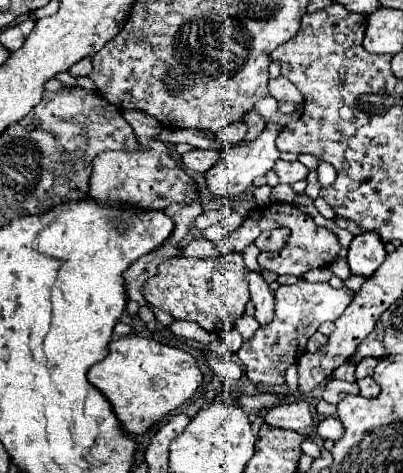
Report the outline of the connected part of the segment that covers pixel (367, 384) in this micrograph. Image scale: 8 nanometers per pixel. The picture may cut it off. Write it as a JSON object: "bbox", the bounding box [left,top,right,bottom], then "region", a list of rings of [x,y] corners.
{"bbox":[357,378,379,398],"region":[[[363,378],[363,380],[357,380],[359,384],[359,394],[363,398],[375,398],[379,394],[379,384],[373,380],[373,378]]]}

